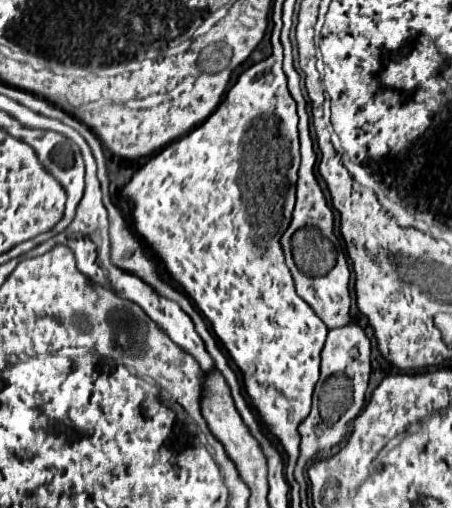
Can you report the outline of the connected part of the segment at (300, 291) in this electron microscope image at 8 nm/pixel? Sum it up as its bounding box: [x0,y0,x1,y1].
[289,255,351,329]

